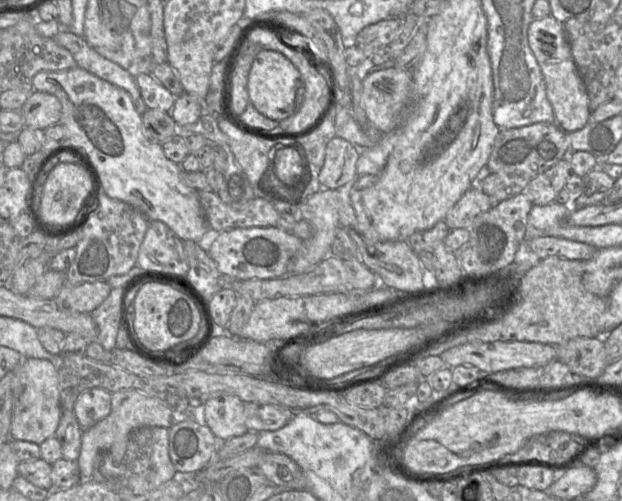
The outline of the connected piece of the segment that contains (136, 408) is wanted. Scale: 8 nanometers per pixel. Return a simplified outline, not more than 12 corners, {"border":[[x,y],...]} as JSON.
{"border":[[138,390],[111,393],[111,411],[83,431],[77,459],[92,479],[99,452],[120,462],[129,434],[178,416]]}

